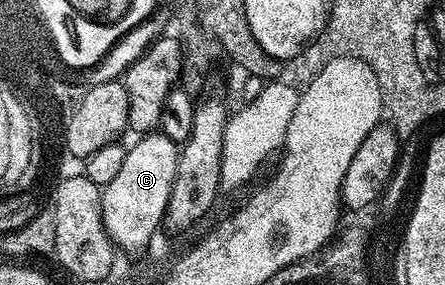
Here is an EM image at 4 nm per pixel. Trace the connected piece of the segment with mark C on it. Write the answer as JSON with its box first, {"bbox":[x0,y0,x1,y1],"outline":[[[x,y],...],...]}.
{"bbox":[101,131,179,253],"outline":[[[160,131],[146,133],[136,138],[137,142],[126,148],[123,167],[111,183],[104,186],[101,195],[101,214],[105,230],[109,240],[113,242],[118,250],[126,249],[133,253],[144,250],[149,240],[157,233],[157,228],[162,228],[165,214],[169,208],[169,197],[173,194],[173,183],[177,180],[177,158],[179,152],[178,142],[167,139],[165,134]]]}

